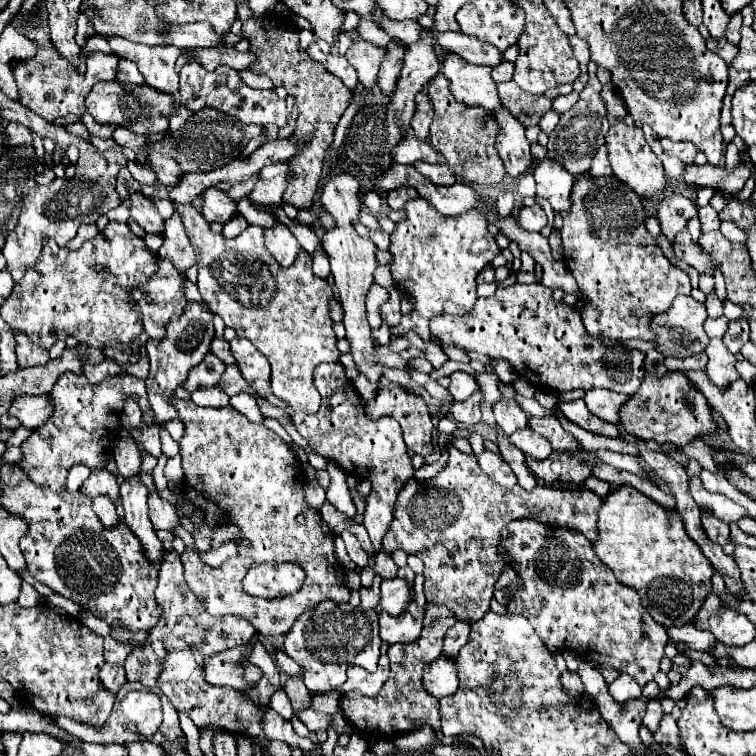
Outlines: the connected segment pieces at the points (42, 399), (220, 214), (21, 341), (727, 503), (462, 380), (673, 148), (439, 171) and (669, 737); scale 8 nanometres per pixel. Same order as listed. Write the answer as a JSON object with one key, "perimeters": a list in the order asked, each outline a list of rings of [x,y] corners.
{"perimeters":[[[[21,395],[21,397],[13,399],[13,403],[9,407],[9,415],[17,417],[21,421],[21,425],[29,427],[29,429],[41,427],[51,413],[53,413],[53,407],[51,407],[47,395],[39,395],[39,397]]],[[[209,187],[201,193],[201,197],[203,197],[201,215],[205,215],[207,223],[213,223],[213,221],[225,223],[225,219],[231,219],[237,213],[237,203],[231,201],[221,189]]],[[[15,333],[15,341],[17,341],[17,363],[19,363],[19,369],[39,367],[39,365],[45,365],[49,361],[49,353],[45,349],[41,349],[41,347],[29,343],[25,333]]],[[[695,477],[689,481],[689,491],[693,495],[693,499],[699,503],[699,505],[709,505],[715,513],[717,519],[725,521],[727,525],[729,523],[737,523],[741,517],[751,517],[741,505],[733,503],[731,499],[723,497],[723,495],[717,495],[717,493],[707,493],[703,487],[701,487],[701,479]]],[[[455,371],[449,375],[449,379],[451,379],[449,393],[453,395],[455,401],[465,401],[469,395],[473,395],[479,389],[475,377],[465,371]]],[[[661,139],[661,145],[663,145],[663,151],[667,155],[673,155],[673,157],[679,157],[683,163],[693,163],[695,155],[699,153],[699,149],[689,143],[689,141],[683,141],[683,143],[675,143],[671,139]]],[[[421,161],[421,163],[415,163],[415,169],[417,169],[421,175],[429,177],[429,181],[435,183],[435,185],[453,185],[453,179],[455,179],[455,177],[453,177],[453,171],[451,171],[445,163],[431,165],[431,163]]],[[[665,715],[665,717],[663,717],[661,727],[659,727],[659,731],[653,735],[653,739],[655,739],[657,743],[661,743],[661,745],[669,745],[669,747],[673,747],[673,749],[685,753],[685,749],[683,749],[683,745],[681,745],[677,721],[675,721],[671,715]]]]}

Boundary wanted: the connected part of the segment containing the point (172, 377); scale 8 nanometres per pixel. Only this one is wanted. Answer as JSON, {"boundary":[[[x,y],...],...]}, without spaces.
{"boundary":[[[189,301],[189,307],[185,307],[185,315],[181,315],[181,319],[173,319],[173,323],[169,323],[165,337],[161,341],[149,341],[147,343],[147,353],[151,359],[151,371],[145,379],[145,383],[147,383],[149,403],[155,411],[155,423],[165,423],[165,421],[177,417],[177,411],[169,403],[169,397],[175,393],[175,389],[179,385],[183,385],[191,367],[201,363],[201,359],[209,353],[213,337],[215,337],[213,313],[207,309],[207,303]]]}

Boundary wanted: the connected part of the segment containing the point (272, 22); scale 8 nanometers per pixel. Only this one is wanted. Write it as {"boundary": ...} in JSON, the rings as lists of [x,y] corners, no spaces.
{"boundary":[[[237,3],[237,15],[243,23],[243,37],[249,39],[251,51],[255,55],[253,67],[249,71],[257,75],[267,75],[275,87],[285,87],[287,93],[295,99],[297,105],[297,121],[291,137],[297,139],[299,151],[287,161],[289,163],[289,179],[283,201],[295,205],[297,209],[305,209],[313,203],[317,193],[317,185],[321,179],[321,167],[325,159],[327,147],[333,143],[333,133],[337,121],[351,101],[351,91],[341,83],[341,79],[329,75],[321,63],[309,59],[309,53],[299,45],[299,31],[285,23],[279,15],[261,15],[255,17],[249,3]]]}

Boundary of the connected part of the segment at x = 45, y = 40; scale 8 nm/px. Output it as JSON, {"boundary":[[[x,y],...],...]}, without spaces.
{"boundary":[[[29,25],[25,31],[25,37],[35,41],[39,45],[39,51],[35,59],[27,59],[27,65],[13,67],[13,75],[19,87],[19,103],[27,107],[29,111],[41,115],[49,123],[55,123],[57,119],[65,119],[69,115],[83,115],[85,113],[85,95],[93,89],[99,81],[111,81],[115,77],[115,69],[119,63],[117,55],[105,55],[101,51],[89,53],[87,57],[87,73],[79,75],[73,67],[69,67],[69,61],[65,61],[61,55],[57,55],[57,49],[51,45],[49,31],[39,25]]]}

